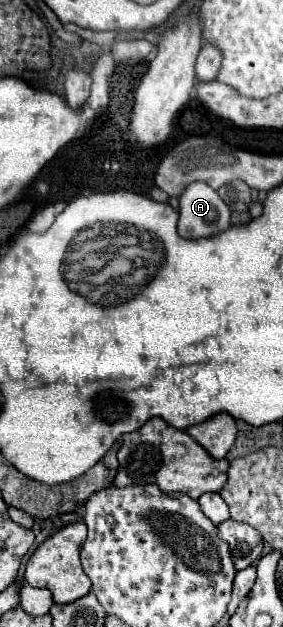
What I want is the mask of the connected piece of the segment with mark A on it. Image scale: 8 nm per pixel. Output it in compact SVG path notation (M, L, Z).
M190 183L180 199L178 233L186 239L208 237L230 227L230 207L208 183Z

